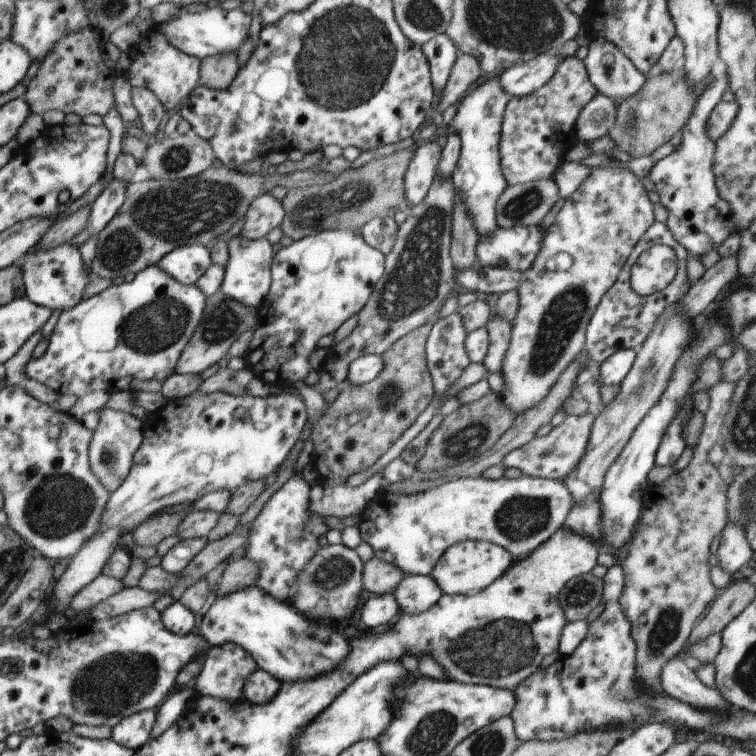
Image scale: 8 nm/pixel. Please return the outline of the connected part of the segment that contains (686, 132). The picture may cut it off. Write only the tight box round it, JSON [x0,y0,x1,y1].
[650,66,739,259]

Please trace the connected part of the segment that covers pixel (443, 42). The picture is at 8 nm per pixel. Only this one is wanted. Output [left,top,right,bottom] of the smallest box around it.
[421,33,462,95]

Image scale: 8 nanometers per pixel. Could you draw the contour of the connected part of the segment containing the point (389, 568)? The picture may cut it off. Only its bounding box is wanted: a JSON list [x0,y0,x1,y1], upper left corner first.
[363,556,407,596]

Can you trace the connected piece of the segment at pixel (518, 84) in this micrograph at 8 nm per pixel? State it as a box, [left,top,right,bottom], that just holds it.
[498,52,564,98]

